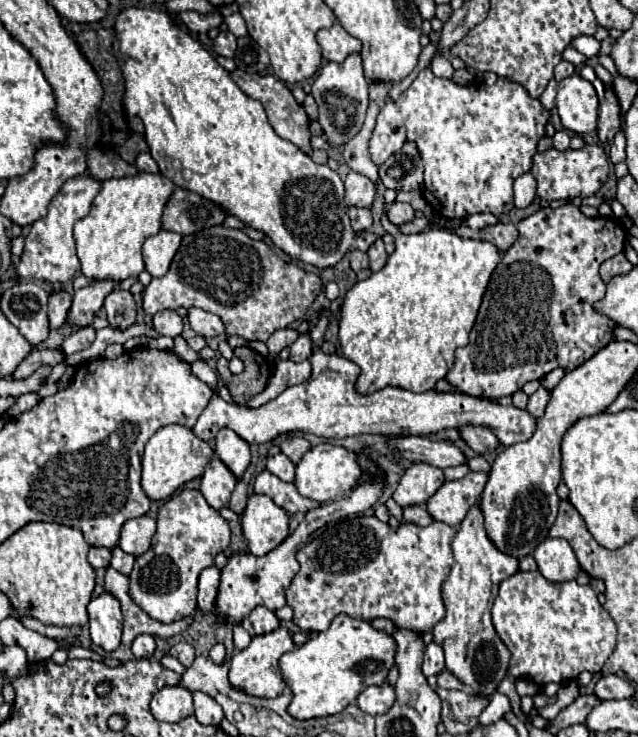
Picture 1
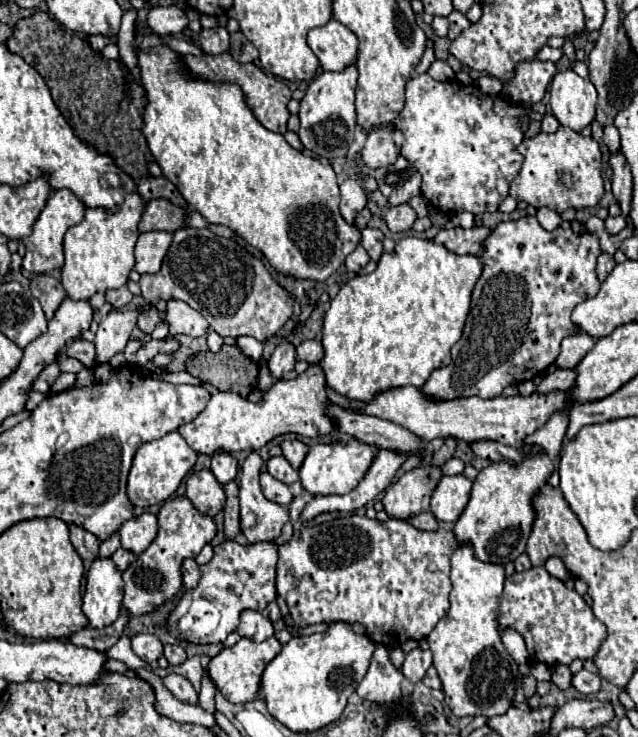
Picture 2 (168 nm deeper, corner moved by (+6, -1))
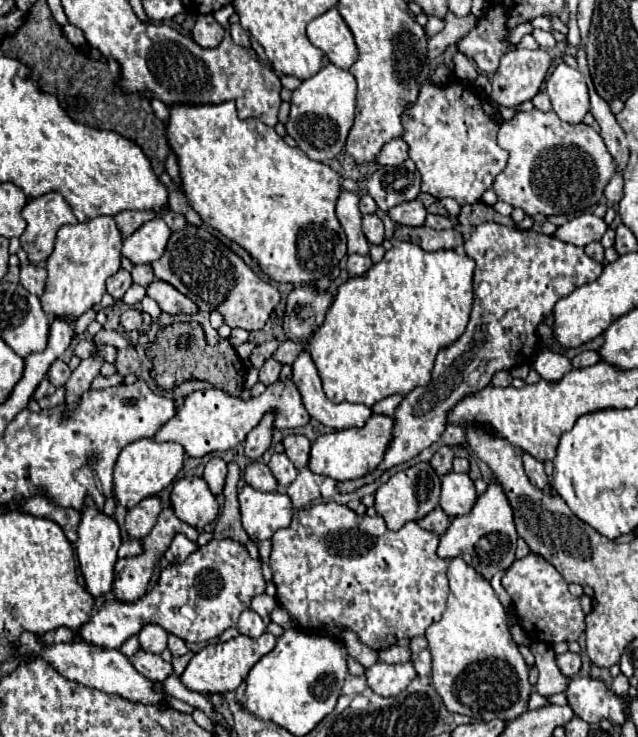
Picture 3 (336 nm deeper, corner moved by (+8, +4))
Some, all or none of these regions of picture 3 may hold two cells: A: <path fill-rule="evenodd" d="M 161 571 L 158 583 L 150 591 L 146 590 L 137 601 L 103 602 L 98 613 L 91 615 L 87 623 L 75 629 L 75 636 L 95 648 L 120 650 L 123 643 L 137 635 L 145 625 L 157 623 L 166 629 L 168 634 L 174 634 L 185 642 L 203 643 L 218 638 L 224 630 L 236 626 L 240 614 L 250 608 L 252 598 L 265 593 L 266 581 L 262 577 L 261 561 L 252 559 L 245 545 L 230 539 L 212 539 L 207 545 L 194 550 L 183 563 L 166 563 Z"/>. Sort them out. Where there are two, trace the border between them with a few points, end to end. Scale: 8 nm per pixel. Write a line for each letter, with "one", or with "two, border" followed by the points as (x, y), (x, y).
A: one

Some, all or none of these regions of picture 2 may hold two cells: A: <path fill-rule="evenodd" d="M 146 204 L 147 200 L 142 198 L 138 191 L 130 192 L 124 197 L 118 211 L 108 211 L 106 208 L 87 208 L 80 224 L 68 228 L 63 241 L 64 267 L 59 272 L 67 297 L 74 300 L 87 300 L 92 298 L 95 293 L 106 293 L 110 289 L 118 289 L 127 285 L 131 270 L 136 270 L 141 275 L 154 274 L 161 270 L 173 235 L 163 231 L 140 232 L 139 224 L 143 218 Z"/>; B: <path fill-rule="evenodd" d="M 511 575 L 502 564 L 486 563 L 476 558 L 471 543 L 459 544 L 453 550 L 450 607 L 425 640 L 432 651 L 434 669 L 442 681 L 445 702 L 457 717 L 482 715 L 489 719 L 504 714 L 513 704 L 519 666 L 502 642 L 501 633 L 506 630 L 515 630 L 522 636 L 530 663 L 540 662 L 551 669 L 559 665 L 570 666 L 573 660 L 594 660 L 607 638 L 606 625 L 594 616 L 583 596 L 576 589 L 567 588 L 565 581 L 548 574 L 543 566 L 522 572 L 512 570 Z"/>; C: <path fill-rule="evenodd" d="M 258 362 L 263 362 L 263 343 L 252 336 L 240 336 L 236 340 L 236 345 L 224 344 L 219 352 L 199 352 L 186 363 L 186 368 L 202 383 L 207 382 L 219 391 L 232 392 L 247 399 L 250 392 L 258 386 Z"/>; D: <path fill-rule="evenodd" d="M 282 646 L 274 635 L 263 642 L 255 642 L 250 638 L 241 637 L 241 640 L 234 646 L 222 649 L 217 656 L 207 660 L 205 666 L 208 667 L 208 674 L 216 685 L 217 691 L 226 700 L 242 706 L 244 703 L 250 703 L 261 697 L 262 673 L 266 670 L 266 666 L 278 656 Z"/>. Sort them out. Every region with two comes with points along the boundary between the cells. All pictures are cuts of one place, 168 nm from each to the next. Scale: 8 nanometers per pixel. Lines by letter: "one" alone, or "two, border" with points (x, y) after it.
A: two, border (140, 232), (134, 244), (133, 269)
B: two, border (506, 573), (498, 596), (496, 615), (496, 625), (500, 633)
C: two, border (236, 345), (247, 355), (257, 362)
D: one

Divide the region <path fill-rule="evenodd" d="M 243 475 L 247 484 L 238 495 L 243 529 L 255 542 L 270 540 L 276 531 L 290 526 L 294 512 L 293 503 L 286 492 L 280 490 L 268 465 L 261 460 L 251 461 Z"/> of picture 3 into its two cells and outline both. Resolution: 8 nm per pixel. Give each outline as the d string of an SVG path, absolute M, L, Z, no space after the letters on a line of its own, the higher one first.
M261 460L251 461L244 469L243 475L245 483L254 489L258 489L258 491L268 492L279 491L280 489L268 465Z
M246 484L238 495L244 531L255 542L270 540L274 533L290 526L293 503L286 492L258 491Z

